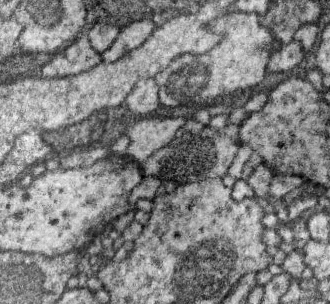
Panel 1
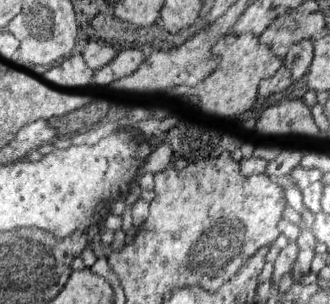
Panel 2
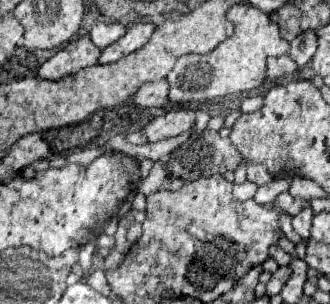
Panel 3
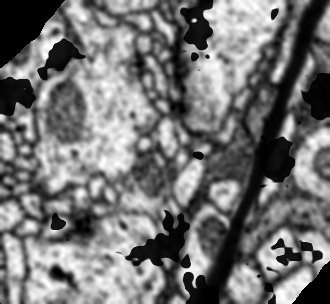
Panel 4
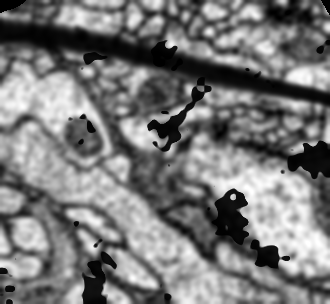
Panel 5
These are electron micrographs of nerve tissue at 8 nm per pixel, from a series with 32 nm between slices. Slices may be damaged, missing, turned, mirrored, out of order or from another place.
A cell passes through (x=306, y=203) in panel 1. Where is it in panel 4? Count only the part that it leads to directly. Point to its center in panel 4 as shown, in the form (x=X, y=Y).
(x=60, y=205)

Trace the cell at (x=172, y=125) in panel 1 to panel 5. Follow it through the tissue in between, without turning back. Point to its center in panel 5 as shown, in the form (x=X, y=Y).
(x=135, y=130)

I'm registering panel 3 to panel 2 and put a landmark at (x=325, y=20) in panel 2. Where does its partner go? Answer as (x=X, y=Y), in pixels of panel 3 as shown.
(x=329, y=10)

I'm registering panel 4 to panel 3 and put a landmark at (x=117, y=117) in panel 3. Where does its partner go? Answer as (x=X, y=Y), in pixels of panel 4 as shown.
(x=240, y=151)

